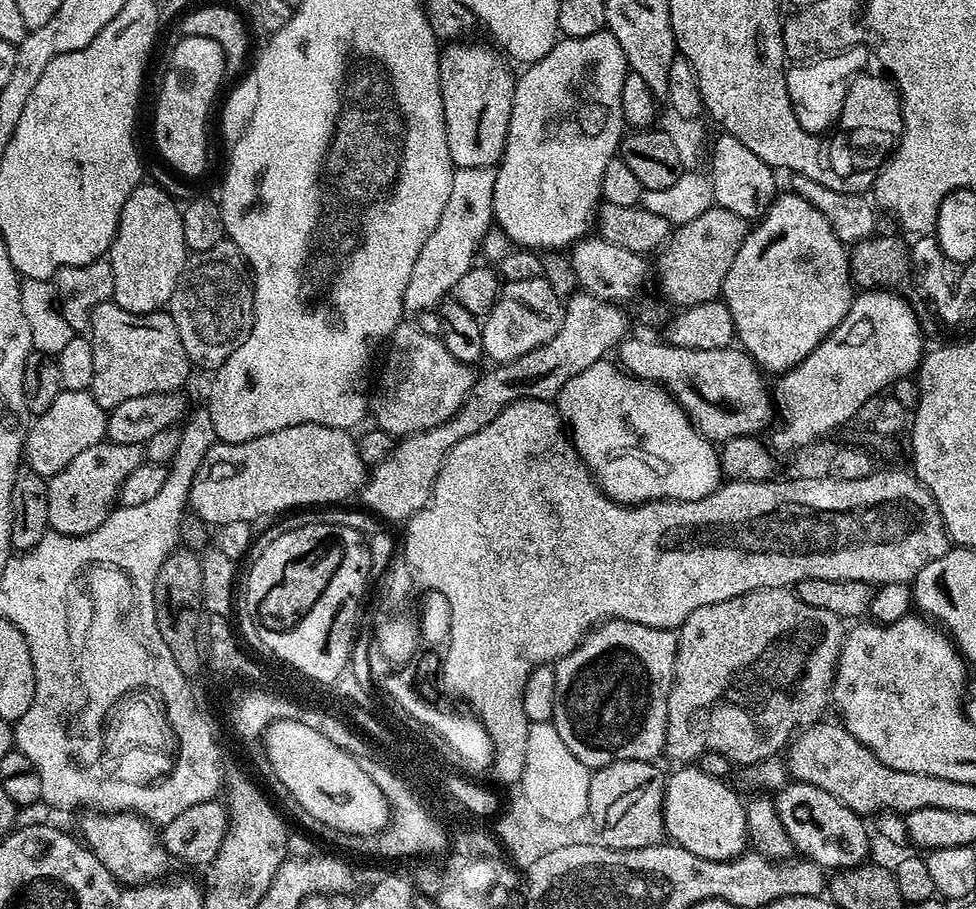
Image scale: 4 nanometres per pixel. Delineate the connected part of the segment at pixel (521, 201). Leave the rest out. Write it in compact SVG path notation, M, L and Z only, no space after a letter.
M601 30L586 38L557 40L546 58L527 65L523 71L516 76L504 157L496 168L494 224L521 249L568 250L593 231L602 200L602 174L617 155L626 132L622 114L622 82L630 69L622 54L622 46L618 46L618 38Z

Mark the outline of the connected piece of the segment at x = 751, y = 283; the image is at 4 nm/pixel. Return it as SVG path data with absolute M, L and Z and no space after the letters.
M777 195L767 212L749 231L724 279L722 301L729 308L739 347L765 373L783 374L798 366L846 318L854 299L848 270L849 249L834 234L830 222L806 198Z

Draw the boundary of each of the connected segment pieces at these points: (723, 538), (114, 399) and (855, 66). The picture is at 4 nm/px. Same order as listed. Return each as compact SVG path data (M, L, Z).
M519 400L514 402L510 406L506 406L506 410L502 410L502 414L498 414L498 418L494 418L494 422L490 422L490 426L482 426L482 430L478 430L478 434L470 434L466 438L462 438L462 442L458 442L452 449L448 451L448 456L444 460L444 465L438 470L438 478L434 482L432 487L432 493L430 498L426 502L426 506L422 510L418 510L414 515L408 517L407 524L436 524L436 532L428 532L428 554L430 550L442 550L442 554L484 554L484 566L480 566L480 562L472 562L470 564L470 580L466 580L462 584L462 580L458 578L458 582L454 584L454 578L452 578L452 584L448 586L450 588L450 596L454 596L454 586L458 588L458 594L460 600L454 600L449 604L454 604L454 612L456 612L456 620L454 620L454 632L449 632L446 648L448 653L444 656L444 684L457 696L460 700L465 700L469 704L471 715L475 716L477 720L480 720L482 726L490 734L490 739L493 742L493 760L490 767L491 774L497 776L502 783L508 784L507 786L515 785L524 769L524 763L526 762L526 738L528 737L528 726L530 721L526 718L526 710L522 710L522 698L524 697L524 691L526 690L526 682L530 678L530 674L538 666L543 664L552 664L557 660L561 660L566 654L570 654L570 650L574 650L576 647L584 641L585 636L596 627L597 624L605 620L629 620L630 622L638 622L642 626L654 626L655 628L671 628L673 630L679 629L681 624L686 622L686 618L690 618L690 614L694 614L694 610L698 610L702 606L710 606L714 602L726 602L726 598L738 598L738 594L746 594L750 590L758 590L759 588L787 588L794 586L798 582L802 582L806 578L814 578L815 580L861 580L867 584L873 586L879 586L882 584L889 584L890 582L902 582L908 584L915 581L917 574L922 570L922 566L926 566L934 558L942 558L942 554L946 554L950 547L950 541L948 539L948 531L946 526L942 522L942 514L938 510L936 505L936 499L930 494L930 490L926 490L926 486L915 476L911 471L905 470L905 472L883 472L883 470L877 470L871 472L866 478L858 478L857 480L837 480L835 478L827 478L823 480L820 476L808 476L805 480L780 480L781 478L773 478L771 480L728 480L721 483L719 488L715 488L714 491L706 498L701 500L649 500L647 504L620 504L617 500L612 500L600 489L600 483L597 482L595 476L592 475L592 471L584 465L584 459L576 453L576 446L572 443L569 433L566 431L566 425L558 411L555 403L546 400Z
M107 300L94 306L90 318L90 339L94 350L94 378L90 391L94 402L98 402L98 406L106 410L122 406L122 402L130 402L130 398L142 398L146 394L180 392L188 375L194 372L193 362L186 354L186 346L182 346L182 338L178 335L178 326L174 326L174 318L164 310L134 314Z
M848 46L831 54L821 55L811 62L800 62L787 69L788 93L794 114L802 130L813 134L824 131L840 119L843 99L846 98L848 84L857 73L863 73L869 66L870 53L863 46Z

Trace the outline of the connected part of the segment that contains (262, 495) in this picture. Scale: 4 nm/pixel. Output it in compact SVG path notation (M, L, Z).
M299 424L241 444L217 442L206 454L204 465L190 486L188 503L191 511L196 511L211 526L219 526L226 522L257 522L263 516L288 514L291 508L304 508L307 504L336 504L339 500L348 500L363 489L370 475L358 454L357 437L352 435L346 428Z

